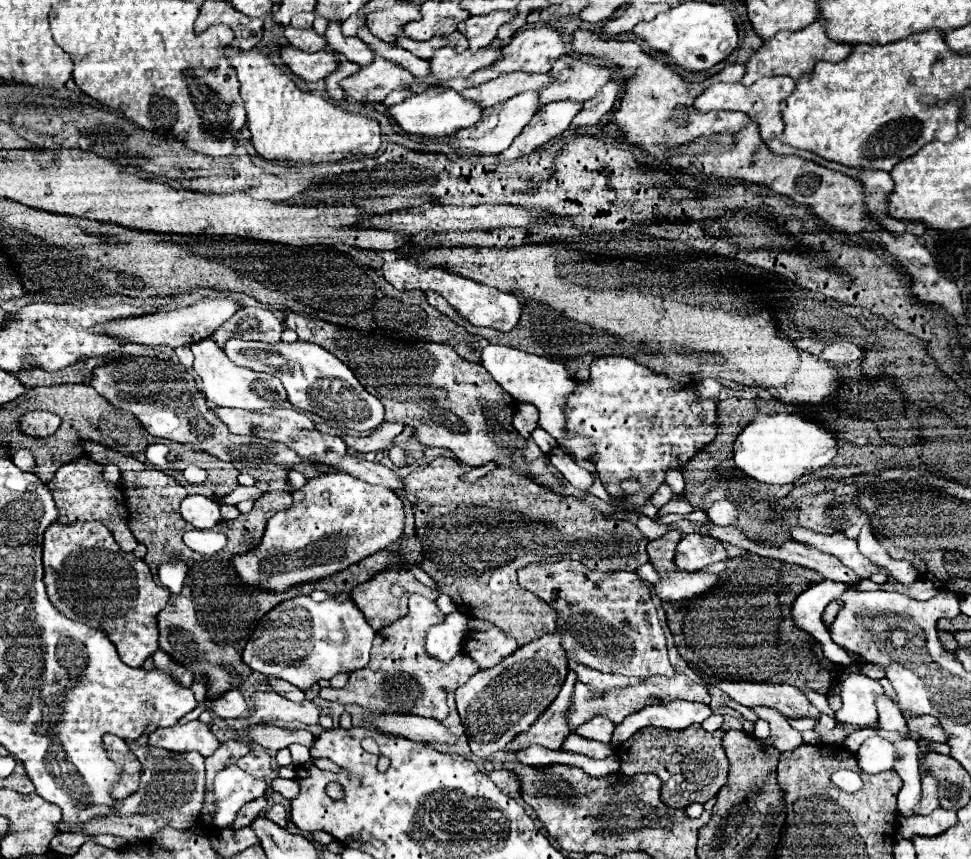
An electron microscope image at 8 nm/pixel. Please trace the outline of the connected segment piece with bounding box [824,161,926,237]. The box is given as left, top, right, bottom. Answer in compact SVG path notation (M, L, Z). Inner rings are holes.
M824 161L824 167L830 167L834 171L840 173L848 173L852 177L858 177L860 181L864 181L864 193L866 193L866 205L870 215L874 215L882 227L892 229L892 233L914 233L914 235L922 235L926 231L924 223L916 223L916 221L898 221L894 217L888 215L888 197L894 189L894 181L890 177L888 171L880 171L880 169L860 169L860 167L848 167L842 163L832 163L832 161Z

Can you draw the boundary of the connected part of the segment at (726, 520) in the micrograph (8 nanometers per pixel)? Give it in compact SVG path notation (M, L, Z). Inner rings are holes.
M720 499L720 501L714 501L708 509L706 509L706 515L708 519L714 523L714 525L732 525L734 521L738 521L740 517L740 511L736 505L732 505L730 501L726 499Z

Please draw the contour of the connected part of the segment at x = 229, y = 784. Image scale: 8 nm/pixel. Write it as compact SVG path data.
M230 765L216 773L212 781L212 791L216 797L216 811L212 813L212 827L226 829L234 823L242 805L252 799L258 799L266 793L268 783L262 779L254 779L244 773L240 767Z

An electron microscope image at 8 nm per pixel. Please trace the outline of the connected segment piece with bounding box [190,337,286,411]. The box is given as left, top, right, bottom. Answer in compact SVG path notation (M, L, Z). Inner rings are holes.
M210 337L192 343L190 349L194 353L194 371L200 375L202 381L200 391L204 393L210 407L218 405L218 407L238 407L246 411L264 411L264 409L282 407L282 403L286 401L286 391L280 379L268 373L256 373L252 369L234 365L232 361L228 361L224 351Z

